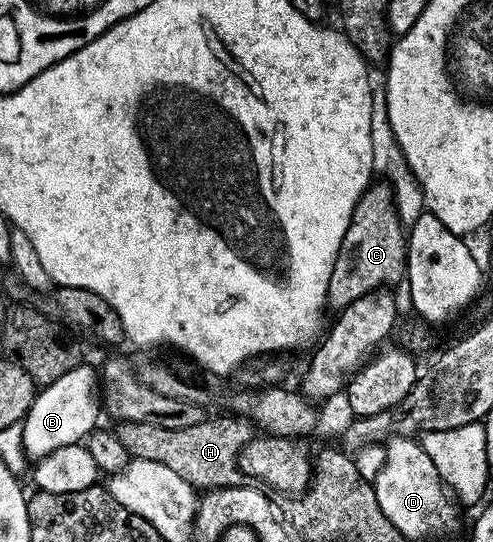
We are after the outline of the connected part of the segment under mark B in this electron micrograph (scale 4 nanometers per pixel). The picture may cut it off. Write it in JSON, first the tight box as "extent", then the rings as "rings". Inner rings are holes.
{"extent":[22,364,102,460],"rings":[[[78,364],[55,382],[44,385],[33,397],[28,414],[22,421],[26,457],[38,460],[61,446],[84,441],[96,429],[102,408],[100,377],[95,368]]]}

